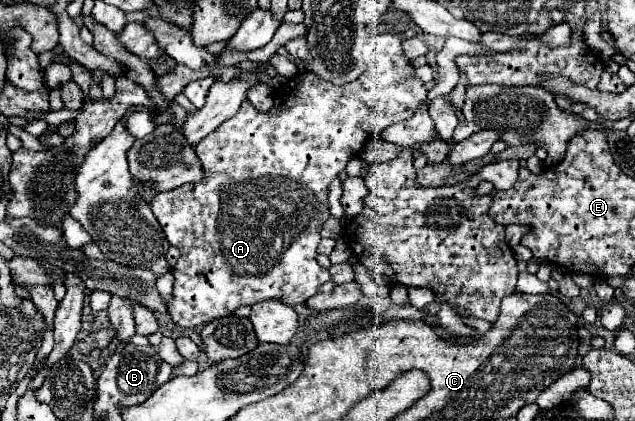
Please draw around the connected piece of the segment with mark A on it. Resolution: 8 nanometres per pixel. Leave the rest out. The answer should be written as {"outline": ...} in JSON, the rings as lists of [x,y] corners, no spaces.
{"outline":[[[385,34],[385,36],[377,36],[377,50],[381,50],[373,60],[373,64],[361,74],[361,78],[349,82],[349,84],[343,84],[343,86],[335,86],[331,82],[325,82],[321,78],[317,78],[313,72],[301,72],[297,76],[291,78],[291,82],[285,82],[281,88],[275,90],[273,94],[273,108],[269,112],[259,112],[251,106],[249,100],[245,100],[239,108],[239,112],[225,120],[213,134],[209,134],[205,140],[201,140],[197,146],[195,146],[195,152],[197,152],[197,158],[201,162],[201,168],[203,168],[203,180],[197,182],[197,184],[183,184],[175,190],[169,190],[169,192],[163,192],[163,194],[155,194],[153,200],[151,200],[151,208],[153,208],[153,214],[157,216],[165,236],[167,236],[167,242],[175,248],[179,248],[181,252],[181,258],[177,260],[177,264],[173,266],[173,276],[175,276],[175,284],[173,284],[173,298],[171,302],[167,304],[169,308],[169,314],[173,318],[175,324],[183,326],[183,328],[199,328],[199,326],[205,326],[209,324],[211,320],[215,318],[223,318],[227,314],[231,314],[235,308],[239,306],[253,306],[257,302],[265,302],[265,300],[283,300],[285,304],[289,306],[295,306],[295,304],[303,304],[307,298],[311,298],[313,294],[317,294],[317,288],[325,282],[331,280],[329,272],[325,268],[321,268],[317,264],[317,246],[319,246],[319,232],[321,232],[321,226],[323,222],[329,218],[329,204],[327,204],[327,194],[329,194],[329,182],[333,178],[337,178],[337,174],[341,170],[345,170],[349,158],[353,156],[359,156],[363,146],[367,144],[369,138],[376,138],[393,122],[401,122],[401,120],[407,120],[411,118],[411,114],[417,110],[417,106],[421,104],[421,100],[427,96],[427,90],[423,86],[423,82],[411,78],[413,74],[413,64],[405,58],[403,50],[401,50],[401,38],[399,36],[393,36],[393,34]]]}

